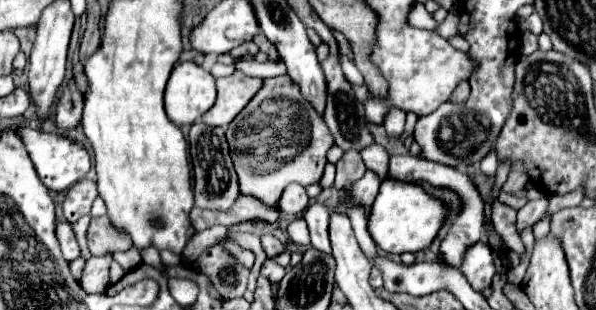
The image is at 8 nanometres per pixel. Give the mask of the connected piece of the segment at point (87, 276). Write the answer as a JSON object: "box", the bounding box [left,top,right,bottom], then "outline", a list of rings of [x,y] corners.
{"box":[80,256,112,294],"outline":[[[100,256],[100,258],[90,258],[82,270],[80,276],[80,286],[86,294],[104,294],[106,288],[110,286],[108,280],[108,268],[110,268],[112,256]]]}

